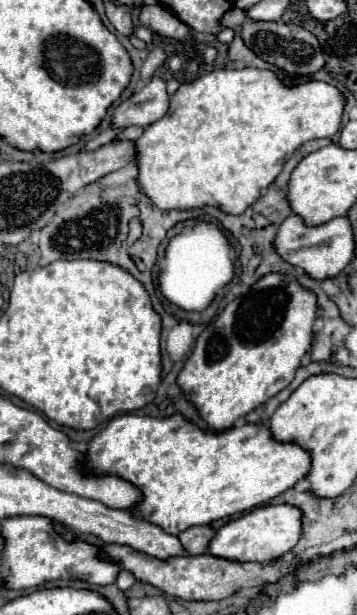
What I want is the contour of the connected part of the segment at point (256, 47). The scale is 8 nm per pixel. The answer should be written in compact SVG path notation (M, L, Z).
M244 22L242 24L242 40L244 44L268 64L282 68L288 76L312 76L314 72L324 68L324 56L320 44L312 32L298 24L282 24L282 22Z

